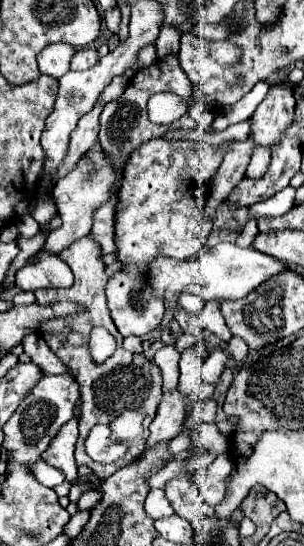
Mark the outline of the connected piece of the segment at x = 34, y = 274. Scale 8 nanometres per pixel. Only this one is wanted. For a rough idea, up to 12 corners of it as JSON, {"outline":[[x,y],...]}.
{"outline":[[38,260],[16,272],[20,290],[70,288],[72,270],[58,260]]}

